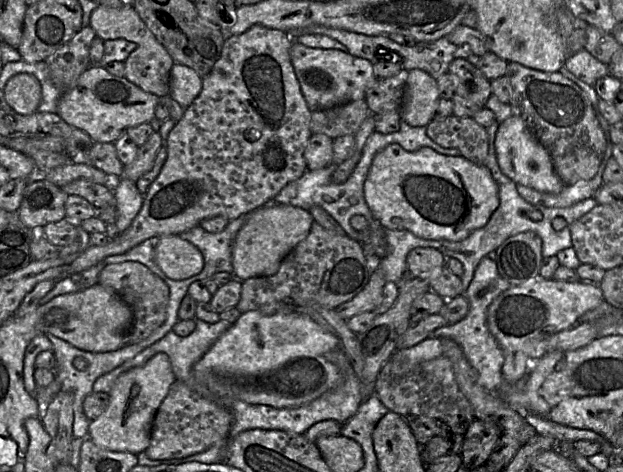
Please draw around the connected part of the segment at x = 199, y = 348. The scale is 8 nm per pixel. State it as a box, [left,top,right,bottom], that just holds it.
[93,318,232,394]

